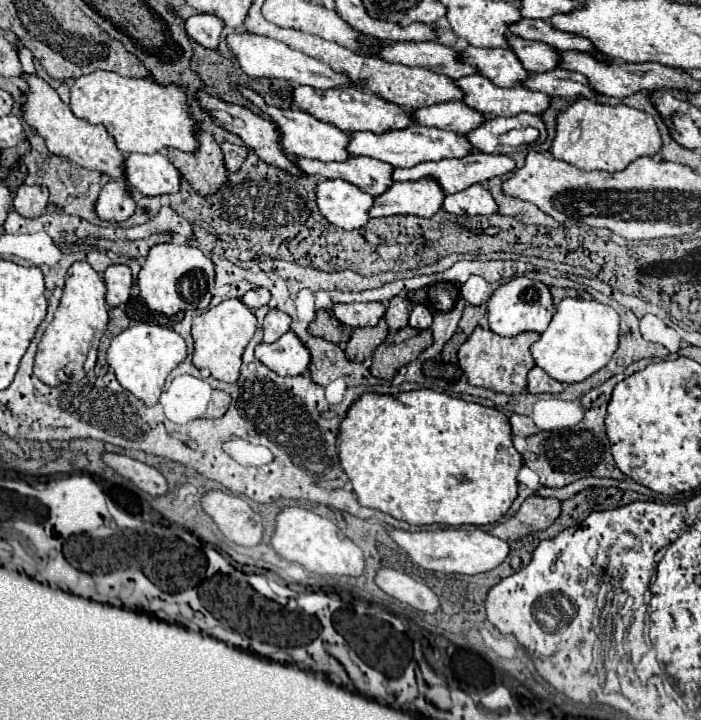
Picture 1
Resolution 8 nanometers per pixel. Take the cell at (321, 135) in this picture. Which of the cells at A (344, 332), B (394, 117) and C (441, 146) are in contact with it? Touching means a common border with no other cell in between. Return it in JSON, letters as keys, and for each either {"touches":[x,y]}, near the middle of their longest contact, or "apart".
{"A":"apart","B":{"touches":[320,120]},"C":{"touches":[346,145]}}

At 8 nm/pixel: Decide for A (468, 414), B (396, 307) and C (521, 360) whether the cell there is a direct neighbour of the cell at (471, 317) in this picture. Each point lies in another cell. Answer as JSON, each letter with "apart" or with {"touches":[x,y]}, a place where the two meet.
{"A":"apart","B":"apart","C":{"touches":[476,327]}}

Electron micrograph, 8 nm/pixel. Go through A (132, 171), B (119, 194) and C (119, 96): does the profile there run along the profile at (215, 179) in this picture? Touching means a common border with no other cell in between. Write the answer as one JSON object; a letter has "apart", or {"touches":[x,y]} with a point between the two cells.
{"A":{"touches":[173,164]},"B":"apart","C":{"touches":[185,150]}}

